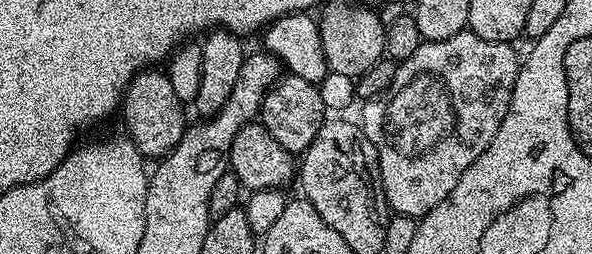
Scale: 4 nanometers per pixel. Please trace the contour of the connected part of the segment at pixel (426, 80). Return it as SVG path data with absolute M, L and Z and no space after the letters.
M469 28L462 30L457 36L449 36L449 40L437 40L436 42L425 40L419 45L417 52L413 52L413 56L409 56L405 61L396 65L395 75L385 96L368 98L362 103L361 125L365 136L369 136L373 148L377 152L379 183L383 186L383 194L387 197L388 207L395 214L404 214L406 217L416 220L426 216L433 208L437 208L437 204L441 204L441 200L445 200L445 196L449 196L449 192L453 192L453 188L457 188L457 180L461 180L461 176L469 168L469 164L473 164L473 160L477 160L477 156L481 156L481 152L485 152L485 148L489 148L489 140L493 140L493 136L497 136L497 128L501 128L501 120L505 120L505 112L509 112L513 88L517 84L521 58L520 55L515 55L515 48L510 42L481 40L481 36L477 36Z

